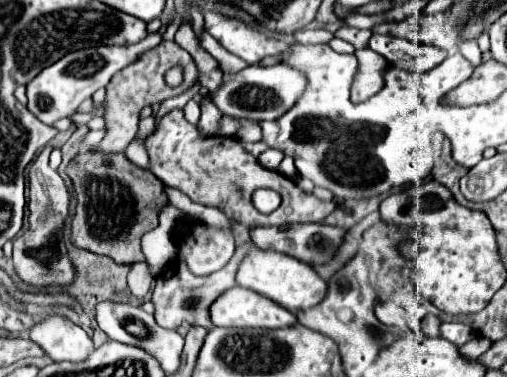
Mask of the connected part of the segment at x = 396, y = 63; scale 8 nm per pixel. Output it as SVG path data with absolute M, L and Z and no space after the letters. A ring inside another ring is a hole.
M377 33L371 35L369 49L383 55L389 61L389 65L411 73L425 73L447 57L443 49L435 49L429 45L415 45L413 41L407 39Z

